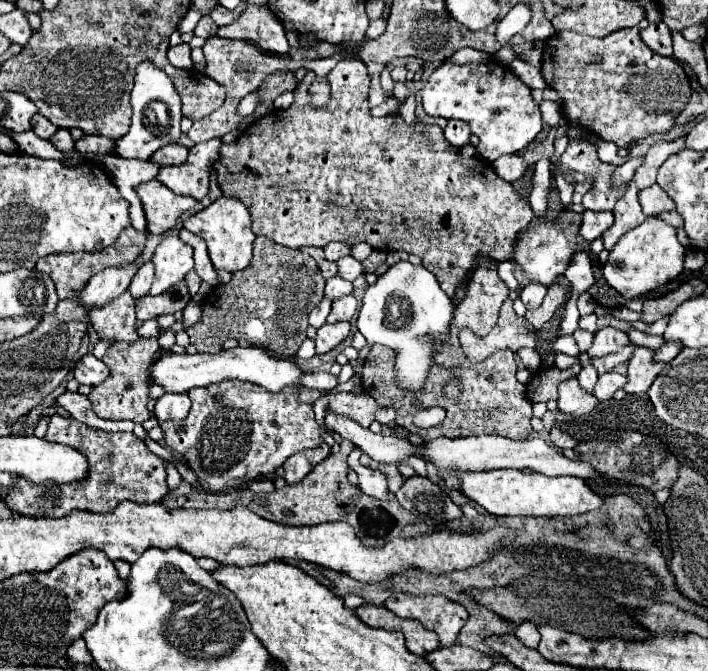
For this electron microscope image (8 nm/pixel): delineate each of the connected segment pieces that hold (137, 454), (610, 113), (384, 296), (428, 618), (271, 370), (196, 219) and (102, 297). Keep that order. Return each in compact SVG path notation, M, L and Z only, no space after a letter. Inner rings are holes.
M53 414L49 418L49 428L45 440L71 446L79 450L89 460L87 478L69 482L69 484L31 484L25 478L15 478L3 502L7 508L21 516L29 518L63 518L71 510L87 510L87 512L111 512L123 500L135 504L161 502L161 498L169 492L165 478L165 462L155 456L141 438L131 432L103 432L89 428L77 420L63 418Z
M639 28L617 30L603 40L581 36L577 32L557 32L545 42L541 70L547 86L553 88L563 100L561 112L565 112L569 124L583 126L597 138L615 142L619 148L627 148L647 134L661 134L671 130L677 114L687 106L691 98L689 78L683 68L673 58L649 52L649 48L641 44ZM595 56L603 56L603 62L597 64L593 60Z
M397 262L375 284L367 286L361 310L357 316L357 328L365 336L367 344L383 344L397 352L397 380L403 390L421 390L437 342L445 338L455 306L449 296L441 292L437 278L425 266L413 266L411 262Z
M393 594L385 606L401 618L417 618L425 628L439 636L441 646L453 646L467 620L467 610L445 596Z
M235 348L235 350L223 350L219 354L171 354L163 352L153 364L151 364L151 382L159 384L165 392L189 392L197 386L207 386L221 380L247 380L253 384L259 384L271 392L279 392L285 386L301 388L299 384L301 370L291 360L281 360L269 356L261 348Z
M221 196L219 200L215 200L211 206L207 206L205 210L189 216L183 222L183 228L201 236L207 244L209 250L209 258L215 266L215 270L227 270L227 272L237 272L249 266L251 262L251 250L253 250L253 240L255 234L251 230L251 218L249 218L249 210L243 202L239 202L237 198L225 198Z
M129 262L129 264L121 264L115 268L105 268L101 272L97 272L87 288L85 288L85 296L83 296L83 304L87 310L91 310L93 306L103 306L109 300L115 300L117 296L121 296L131 278L137 274L139 264L137 262Z

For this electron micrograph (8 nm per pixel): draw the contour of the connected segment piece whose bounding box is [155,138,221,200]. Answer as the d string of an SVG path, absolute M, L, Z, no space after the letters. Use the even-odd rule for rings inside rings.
M219 138L209 140L205 144L195 144L185 164L163 166L155 178L161 180L175 194L203 200L209 192L209 170L211 162L217 156L219 146L221 146Z

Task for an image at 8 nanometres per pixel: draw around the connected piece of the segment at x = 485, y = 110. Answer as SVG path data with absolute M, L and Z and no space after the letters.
M443 62L421 86L421 106L429 116L465 120L471 132L479 136L475 156L485 162L495 162L503 154L523 150L543 128L539 106L531 96L531 88L523 84L509 66L499 62L455 64Z

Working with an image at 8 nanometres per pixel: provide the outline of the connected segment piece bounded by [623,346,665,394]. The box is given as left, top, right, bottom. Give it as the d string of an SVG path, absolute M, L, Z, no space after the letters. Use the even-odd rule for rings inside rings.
M635 348L633 358L629 360L629 372L627 372L627 384L623 390L627 394L643 394L649 390L649 384L657 378L665 364L653 362L653 350L651 348Z

